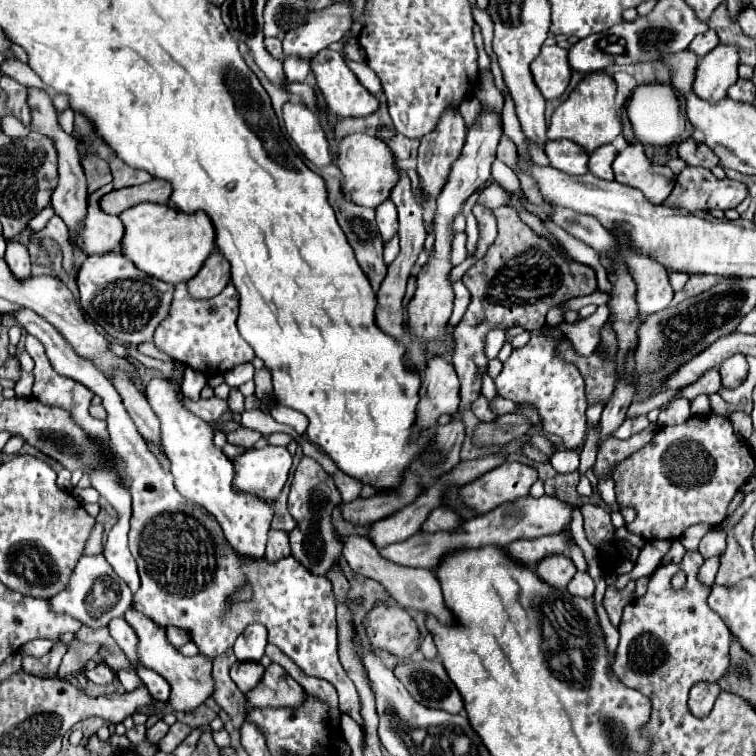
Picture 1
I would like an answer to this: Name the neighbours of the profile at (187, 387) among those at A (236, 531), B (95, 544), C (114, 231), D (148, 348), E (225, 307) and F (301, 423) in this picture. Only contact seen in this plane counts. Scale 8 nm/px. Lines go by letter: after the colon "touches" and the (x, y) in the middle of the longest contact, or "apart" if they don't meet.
A: touches (181, 390)
B: apart
C: apart
D: apart
E: touches (197, 371)
F: apart

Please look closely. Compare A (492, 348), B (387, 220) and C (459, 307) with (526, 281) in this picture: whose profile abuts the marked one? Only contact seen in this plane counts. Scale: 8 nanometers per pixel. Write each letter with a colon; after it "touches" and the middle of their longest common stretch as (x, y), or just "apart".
A: touches (484, 340)
B: apart
C: touches (468, 304)

